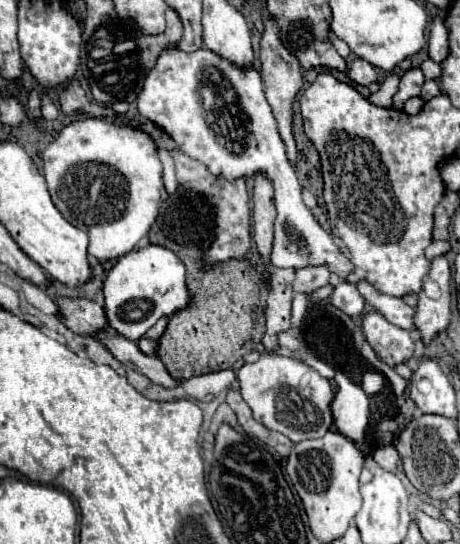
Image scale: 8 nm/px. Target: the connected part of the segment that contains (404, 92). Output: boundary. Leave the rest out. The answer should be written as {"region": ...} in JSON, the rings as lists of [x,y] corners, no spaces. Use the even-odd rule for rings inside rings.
{"region":[[[410,68],[410,70],[406,70],[406,74],[400,78],[398,92],[394,94],[392,108],[400,110],[408,98],[418,96],[418,94],[420,94],[420,88],[422,88],[422,84],[424,84],[424,74],[422,74],[422,70],[420,70],[420,68]]]}

